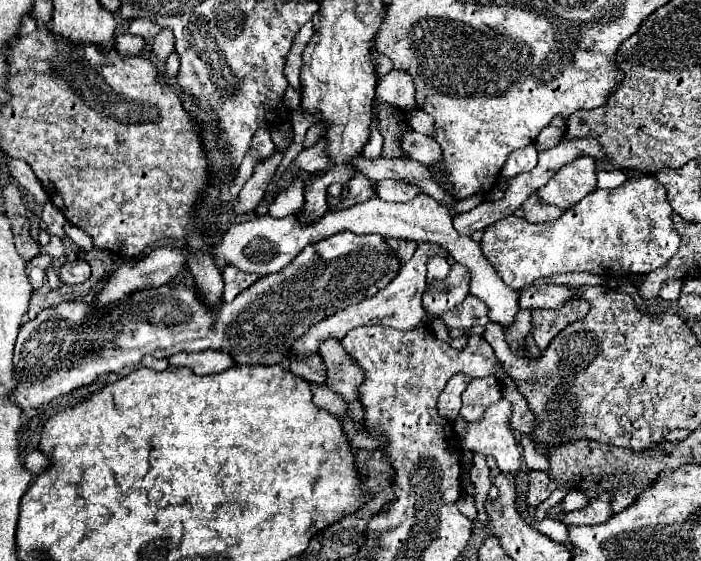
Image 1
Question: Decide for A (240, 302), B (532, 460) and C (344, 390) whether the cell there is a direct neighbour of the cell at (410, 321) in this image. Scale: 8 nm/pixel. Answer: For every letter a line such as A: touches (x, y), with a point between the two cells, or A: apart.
A: touches (341, 309)
B: apart
C: touches (325, 339)

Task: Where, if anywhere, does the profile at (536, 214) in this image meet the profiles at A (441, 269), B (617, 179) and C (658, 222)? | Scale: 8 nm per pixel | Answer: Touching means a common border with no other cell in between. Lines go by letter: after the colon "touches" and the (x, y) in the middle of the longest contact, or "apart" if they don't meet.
A: apart
B: apart
C: touches (543, 221)

